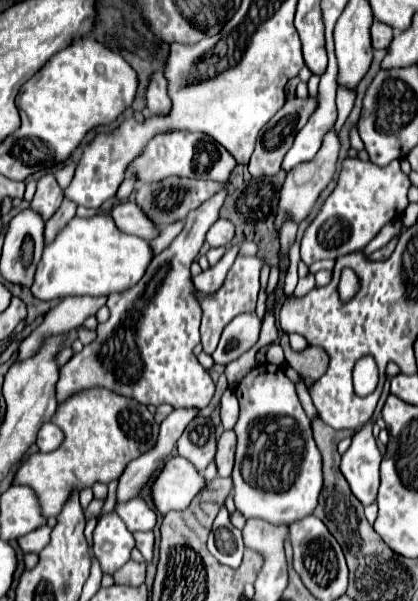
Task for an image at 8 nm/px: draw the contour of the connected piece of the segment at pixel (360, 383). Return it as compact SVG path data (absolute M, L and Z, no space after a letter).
M365 356L358 359L354 365L352 377L354 377L354 391L360 397L366 397L372 393L379 380L378 367L373 357Z

